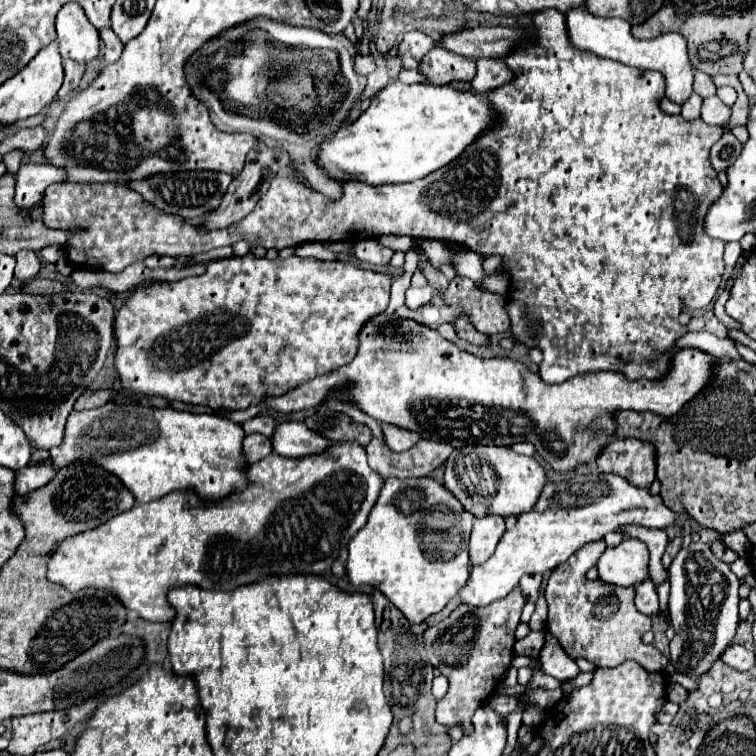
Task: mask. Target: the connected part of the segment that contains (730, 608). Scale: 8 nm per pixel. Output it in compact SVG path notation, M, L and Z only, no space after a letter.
M691 543L683 547L669 567L669 613L675 637L671 641L671 665L677 673L687 677L699 677L711 669L711 665L721 657L721 653L731 645L739 615L739 579L729 569L727 563L721 563L709 545Z

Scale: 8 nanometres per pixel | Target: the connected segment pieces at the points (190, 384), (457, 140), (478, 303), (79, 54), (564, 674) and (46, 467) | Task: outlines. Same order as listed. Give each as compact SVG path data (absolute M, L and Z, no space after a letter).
M253 255L233 257L233 259L219 259L211 261L205 275L189 277L175 283L153 283L147 289L137 289L127 303L117 311L115 317L115 333L117 333L117 357L115 367L119 375L119 385L125 391L143 393L143 395L159 395L167 401L183 401L189 405L205 405L211 409L247 409L249 405L257 405L263 397L279 397L285 395L289 389L295 389L309 379L325 375L341 365L353 361L357 353L357 333L361 331L363 323L373 315L379 315L389 305L389 289L393 283L391 273L379 273L369 269L359 269L353 263L343 261L319 261L313 257L289 257L289 259L257 259Z
M391 81L371 99L371 105L361 113L357 121L347 127L341 127L331 139L319 145L317 161L321 171L325 171L325 175L335 181L347 181L351 177L367 181L369 185L417 181L451 163L457 155L461 155L467 145L477 139L479 133L483 133L491 125L493 109L483 95L475 95L471 91L461 93L449 85L433 87L427 83L405 85L399 81Z
M455 277L447 285L447 289L443 289L439 295L435 295L429 303L421 305L417 309L409 309L407 305L401 305L395 311L395 317L397 319L415 319L417 323L423 323L423 325L427 325L431 329L437 329L443 323L453 323L453 319L463 311L463 313L469 315L469 319L471 319L471 323L475 325L477 331L487 333L487 335L499 335L499 333L505 333L509 329L509 325L511 325L509 313L505 311L505 303L507 303L507 297L505 295L485 291L477 283L473 283L471 279Z
M67 3L57 15L57 43L63 59L91 63L101 49L101 39L95 27L85 17L81 5Z
M545 631L545 645L541 649L541 667L547 675L553 675L560 682L570 680L581 671L576 662L561 649L559 641Z
M45 461L43 465L33 465L33 467L23 467L21 471L15 473L15 493L17 495L27 495L43 485L47 485L53 479L53 463Z

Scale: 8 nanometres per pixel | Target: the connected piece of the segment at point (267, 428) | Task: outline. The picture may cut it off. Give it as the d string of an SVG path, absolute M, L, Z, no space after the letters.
M265 413L241 423L241 427L243 427L243 431L245 431L247 435L251 435L251 433L261 433L261 435L265 435L265 437L271 437L271 435L273 435L275 425L277 425L275 419L273 419L271 415L265 415Z

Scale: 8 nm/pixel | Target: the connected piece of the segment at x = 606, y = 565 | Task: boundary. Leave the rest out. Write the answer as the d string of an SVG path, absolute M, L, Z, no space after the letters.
M625 537L617 547L607 547L597 561L599 579L613 585L639 585L647 579L649 551L639 539Z

